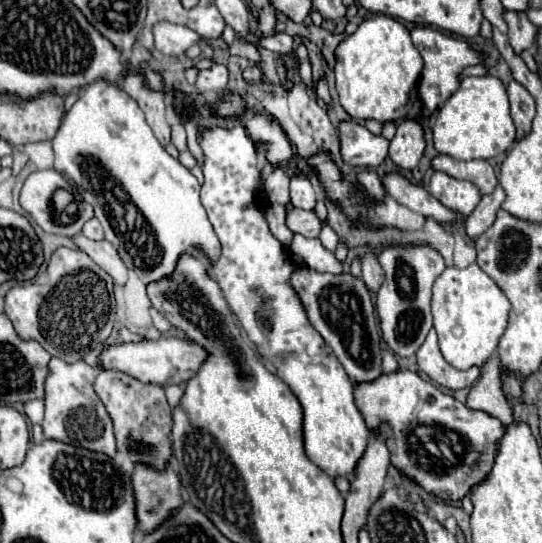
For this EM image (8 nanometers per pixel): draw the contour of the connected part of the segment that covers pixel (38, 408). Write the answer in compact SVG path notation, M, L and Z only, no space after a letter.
M40 398L28 400L24 404L24 410L26 410L26 416L30 418L32 424L40 424L42 422L42 418L44 418L44 402Z

